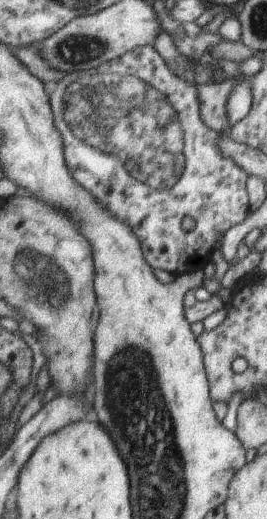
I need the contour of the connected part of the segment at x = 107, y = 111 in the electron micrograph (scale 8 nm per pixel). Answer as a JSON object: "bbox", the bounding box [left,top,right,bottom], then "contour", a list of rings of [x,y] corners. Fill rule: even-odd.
{"bbox":[43,45,250,277],"contour":[[[157,45],[143,46],[133,53],[121,56],[119,59],[113,60],[109,64],[100,65],[99,68],[93,68],[91,71],[81,71],[78,74],[70,72],[57,85],[51,81],[51,83],[44,83],[43,87],[45,87],[45,95],[49,97],[55,127],[63,139],[65,161],[68,162],[73,177],[85,189],[89,189],[89,193],[93,193],[113,215],[117,215],[117,217],[121,217],[121,221],[129,221],[129,225],[133,225],[133,231],[137,233],[137,237],[143,243],[147,262],[153,269],[166,270],[175,277],[201,269],[203,265],[212,260],[215,245],[223,239],[223,235],[231,227],[239,225],[247,219],[247,215],[250,213],[250,196],[247,190],[249,173],[245,173],[245,169],[237,165],[235,159],[225,157],[225,153],[221,153],[221,132],[208,127],[201,118],[199,87],[197,85],[193,87],[191,83],[169,71],[169,61],[163,61],[161,53],[157,53]],[[187,216],[195,221],[195,227],[191,231],[183,229],[183,219]]]}

